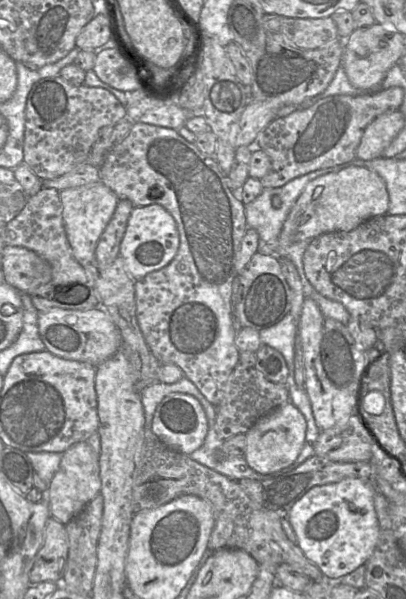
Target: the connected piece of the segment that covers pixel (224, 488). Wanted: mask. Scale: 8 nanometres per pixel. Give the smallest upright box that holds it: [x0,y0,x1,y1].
[132,429,327,582]

